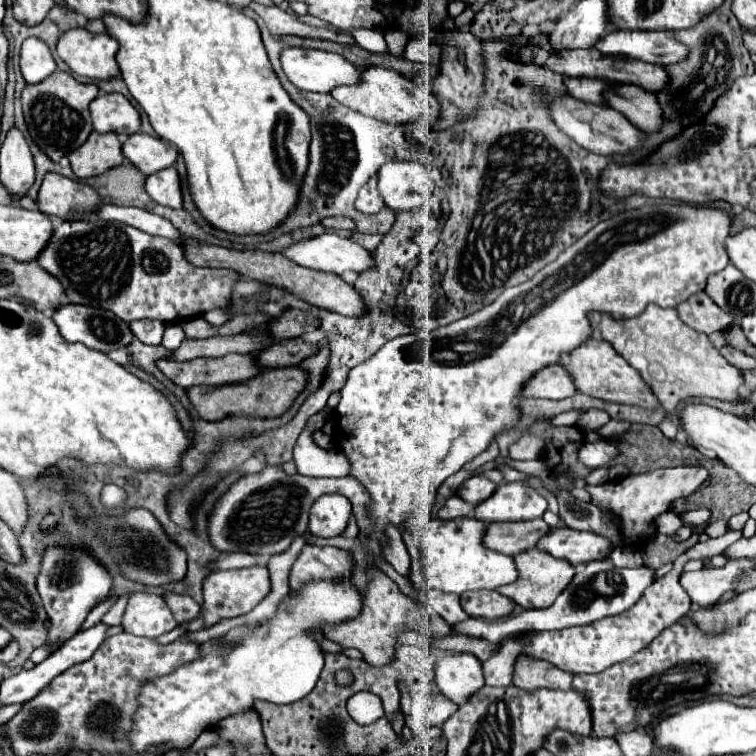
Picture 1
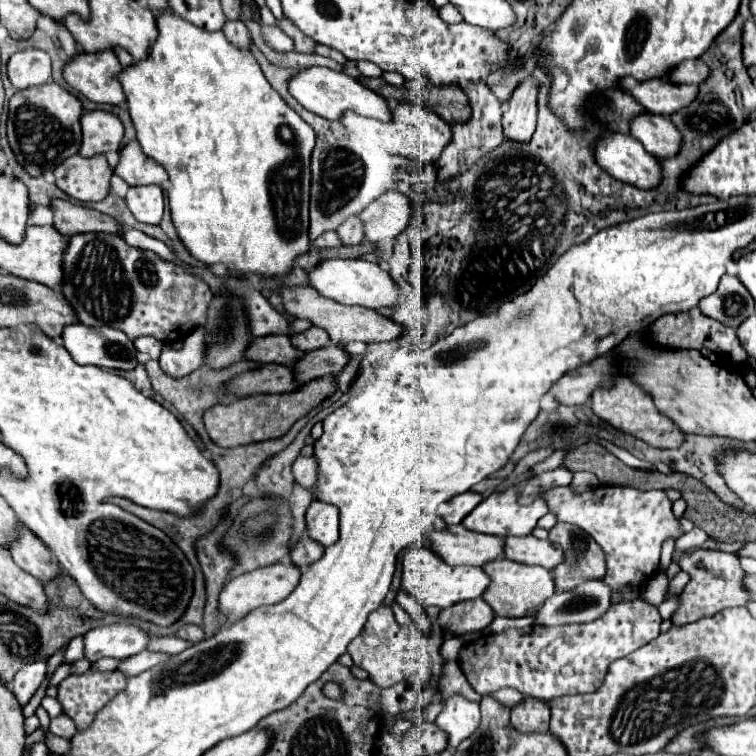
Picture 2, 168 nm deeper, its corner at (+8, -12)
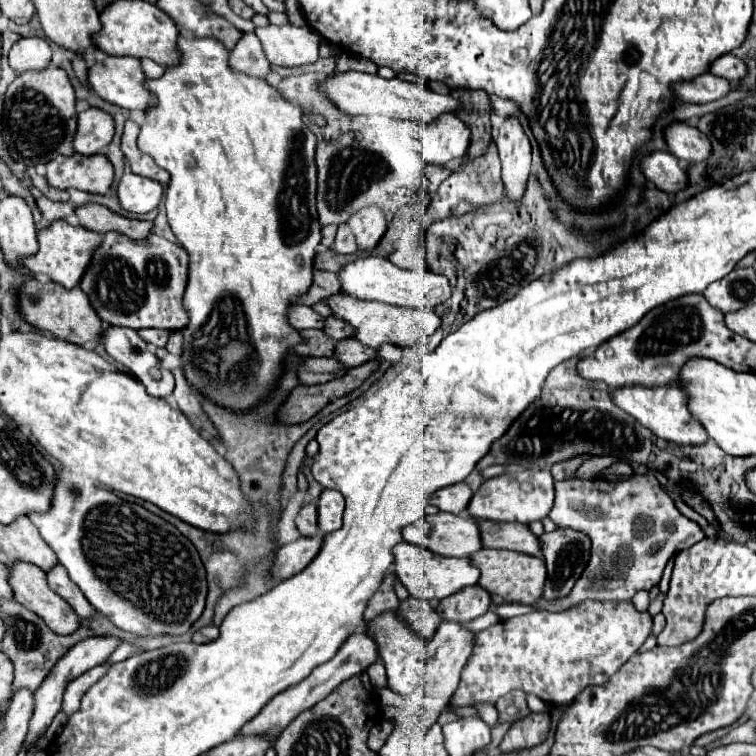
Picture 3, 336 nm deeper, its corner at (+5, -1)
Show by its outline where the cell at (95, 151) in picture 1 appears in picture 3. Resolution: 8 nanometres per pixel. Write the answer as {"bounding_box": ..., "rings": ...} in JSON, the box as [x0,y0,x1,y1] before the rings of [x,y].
{"bounding_box":[47,155,113,193],"rings":[[[79,155],[55,157],[47,163],[47,181],[57,189],[79,189],[87,193],[105,193],[113,183],[113,165],[101,155]]]}

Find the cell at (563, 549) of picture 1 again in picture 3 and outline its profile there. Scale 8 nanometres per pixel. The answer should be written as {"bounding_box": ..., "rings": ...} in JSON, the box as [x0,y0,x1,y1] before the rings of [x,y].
{"bounding_box":[479,521,541,555],"rings":[[[479,521],[479,527],[483,533],[485,547],[511,549],[527,555],[541,555],[539,539],[533,535],[527,524]]]}

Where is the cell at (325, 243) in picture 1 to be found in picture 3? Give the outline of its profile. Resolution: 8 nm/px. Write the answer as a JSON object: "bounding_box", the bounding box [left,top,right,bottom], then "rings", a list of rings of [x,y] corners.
{"bounding_box":[337,255,451,311],"rings":[[[377,255],[361,257],[361,259],[355,259],[347,265],[343,265],[341,271],[337,273],[337,277],[339,277],[343,293],[365,299],[365,301],[381,301],[381,303],[397,305],[397,307],[413,307],[413,309],[431,309],[433,311],[435,305],[447,301],[451,295],[451,285],[447,281],[447,277],[437,275],[429,269],[425,269],[425,273],[407,271],[407,269],[393,265],[387,257],[377,257]]]}

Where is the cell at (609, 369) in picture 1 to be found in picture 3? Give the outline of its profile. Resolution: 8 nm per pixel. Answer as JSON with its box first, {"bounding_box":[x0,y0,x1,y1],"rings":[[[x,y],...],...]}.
{"bounding_box":[611,385,709,445],"rings":[[[655,385],[655,387],[621,387],[611,391],[613,403],[623,409],[627,415],[635,417],[643,427],[653,431],[657,437],[677,443],[677,445],[701,445],[709,439],[705,429],[687,413],[687,397],[683,397],[683,389],[675,385]]]}

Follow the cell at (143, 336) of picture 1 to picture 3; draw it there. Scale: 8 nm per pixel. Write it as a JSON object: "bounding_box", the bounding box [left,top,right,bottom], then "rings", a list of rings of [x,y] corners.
{"bounding_box":[137,329,169,347],"rings":[[[139,329],[137,331],[151,347],[165,347],[167,339],[169,339],[169,331],[167,329]]]}

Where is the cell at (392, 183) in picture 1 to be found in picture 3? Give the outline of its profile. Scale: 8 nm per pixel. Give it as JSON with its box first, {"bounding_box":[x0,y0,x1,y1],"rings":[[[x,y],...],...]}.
{"bounding_box":[347,205,387,249],"rings":[[[369,205],[369,207],[359,209],[347,221],[347,225],[351,225],[351,229],[357,237],[359,249],[373,249],[375,243],[379,243],[379,239],[383,237],[385,229],[387,229],[387,219],[379,205]]]}

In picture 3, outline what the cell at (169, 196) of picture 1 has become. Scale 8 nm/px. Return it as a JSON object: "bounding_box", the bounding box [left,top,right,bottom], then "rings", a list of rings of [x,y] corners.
{"bounding_box":[119,171,163,215],"rings":[[[127,171],[119,183],[119,203],[131,213],[143,215],[157,209],[161,197],[163,187],[159,181],[145,179]]]}

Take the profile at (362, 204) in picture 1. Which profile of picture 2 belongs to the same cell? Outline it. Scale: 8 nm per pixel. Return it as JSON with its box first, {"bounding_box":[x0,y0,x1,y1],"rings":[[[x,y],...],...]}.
{"bounding_box":[336,216,364,246],"rings":[[[358,216],[348,218],[344,224],[340,224],[340,228],[336,230],[338,238],[344,246],[356,246],[364,240],[364,230],[362,230],[362,222],[358,220]]]}

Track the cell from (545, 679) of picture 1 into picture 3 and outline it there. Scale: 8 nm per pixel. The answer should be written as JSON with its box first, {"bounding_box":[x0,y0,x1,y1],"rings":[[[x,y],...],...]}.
{"bounding_box":[499,713,551,751],"rings":[[[529,713],[527,717],[515,721],[505,733],[499,749],[513,751],[523,747],[533,747],[547,739],[551,731],[551,715],[549,713]]]}

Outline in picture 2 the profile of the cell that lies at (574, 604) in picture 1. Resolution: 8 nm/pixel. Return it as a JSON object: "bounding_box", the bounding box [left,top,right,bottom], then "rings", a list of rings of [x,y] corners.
{"bounding_box":[536,580,610,624],"rings":[[[602,580],[582,582],[572,592],[556,592],[536,614],[536,624],[584,624],[600,618],[610,606],[610,588]]]}

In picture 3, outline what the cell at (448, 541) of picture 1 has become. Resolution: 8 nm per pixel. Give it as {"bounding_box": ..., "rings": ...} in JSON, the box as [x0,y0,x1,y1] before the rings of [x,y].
{"bounding_box":[393,541,479,601],"rings":[[[407,541],[395,545],[393,555],[395,555],[395,571],[397,571],[399,581],[417,599],[425,599],[425,601],[437,599],[439,601],[443,597],[449,597],[449,595],[461,591],[467,585],[479,583],[479,569],[469,559],[441,557],[437,553],[431,553],[425,547],[417,547],[417,545],[407,543]]]}

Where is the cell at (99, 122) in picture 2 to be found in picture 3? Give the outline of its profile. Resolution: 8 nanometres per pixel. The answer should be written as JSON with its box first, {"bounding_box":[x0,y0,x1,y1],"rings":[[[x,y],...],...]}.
{"bounding_box":[73,107,115,155],"rings":[[[89,107],[87,111],[79,113],[79,125],[75,133],[73,147],[81,155],[95,155],[101,153],[115,135],[115,121],[113,117],[97,107]]]}

